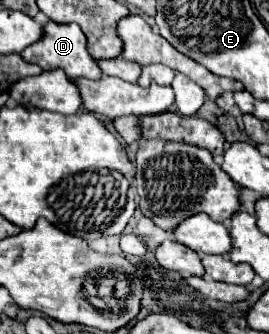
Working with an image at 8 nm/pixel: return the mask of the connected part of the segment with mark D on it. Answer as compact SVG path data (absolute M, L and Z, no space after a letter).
M48 21L44 25L44 35L40 37L40 41L28 45L20 55L30 63L38 63L42 69L62 67L70 79L76 79L76 77L100 79L102 77L102 71L96 59L92 59L86 49L86 37L78 25L58 25L54 21Z

